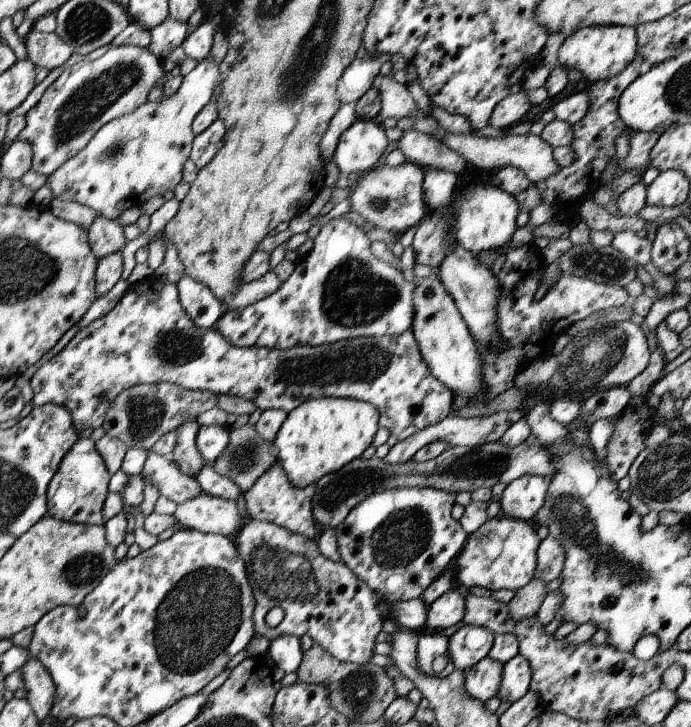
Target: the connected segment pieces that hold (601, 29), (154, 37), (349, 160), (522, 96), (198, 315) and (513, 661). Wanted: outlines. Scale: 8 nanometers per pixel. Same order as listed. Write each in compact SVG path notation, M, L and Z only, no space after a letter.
M595 26L573 32L558 50L558 66L578 70L590 84L616 78L637 54L637 36L634 27Z
M168 17L162 24L150 31L151 42L147 46L154 56L166 60L166 57L178 48L188 36L187 22L180 22L172 17Z
M356 120L342 133L333 160L339 172L366 172L373 169L388 146L385 128L374 120Z
M525 90L508 95L494 107L489 118L489 125L494 128L511 128L525 119L530 108L532 104Z
M184 276L177 282L181 303L198 327L209 329L225 313L225 304L201 281Z
M518 653L503 664L501 681L496 691L501 702L516 702L530 690L532 669L528 659Z

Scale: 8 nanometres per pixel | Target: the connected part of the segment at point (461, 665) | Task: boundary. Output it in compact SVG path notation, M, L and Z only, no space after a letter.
M464 625L449 636L448 652L456 669L468 670L492 648L495 633L489 628Z

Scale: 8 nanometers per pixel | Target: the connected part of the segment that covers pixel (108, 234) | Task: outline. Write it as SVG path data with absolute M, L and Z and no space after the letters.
M98 215L88 231L90 245L98 261L120 251L126 244L122 226L118 222L112 222L109 217Z

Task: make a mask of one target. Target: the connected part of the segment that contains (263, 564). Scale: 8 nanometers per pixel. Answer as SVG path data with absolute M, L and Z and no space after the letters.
M247 518L242 526L241 530L238 531L234 536L236 541L239 555L245 560L246 572L249 577L250 584L253 587L253 595L255 604L257 605L256 610L253 612L253 625L255 636L258 634L260 637L267 638L270 642L274 639L278 639L282 635L292 635L298 637L300 640L302 636L310 636L314 643L318 643L323 649L326 649L335 659L346 664L366 664L374 656L374 645L376 644L376 635L382 630L382 624L386 617L382 616L382 610L380 610L380 602L384 600L380 598L376 591L372 591L366 583L362 582L344 562L333 562L332 560L324 557L319 549L316 540L310 540L305 536L298 533L290 532L289 529L284 528L280 525L258 520Z

